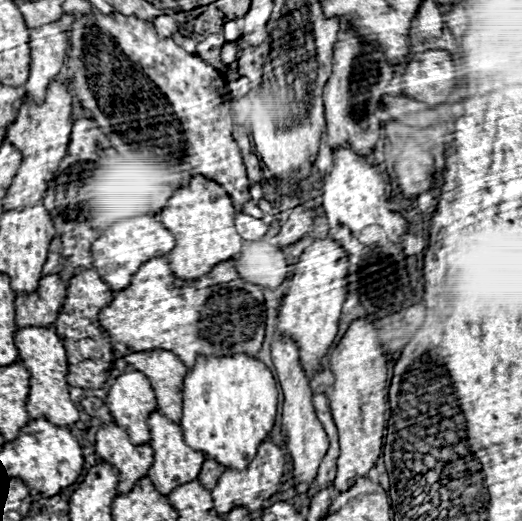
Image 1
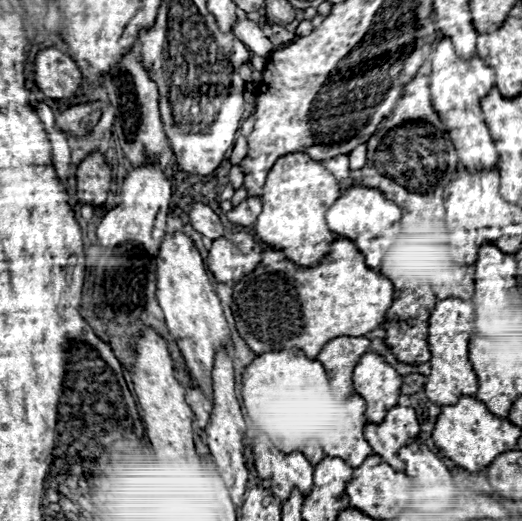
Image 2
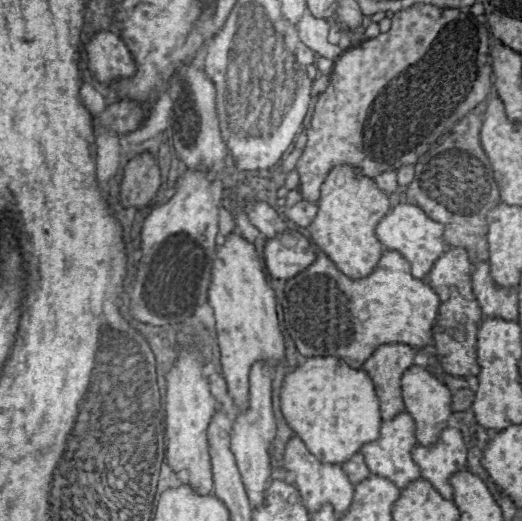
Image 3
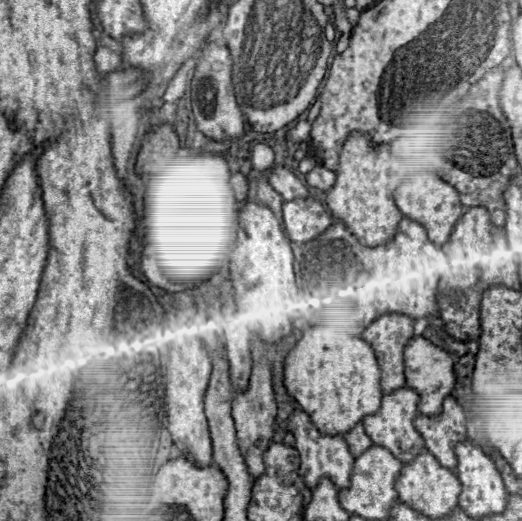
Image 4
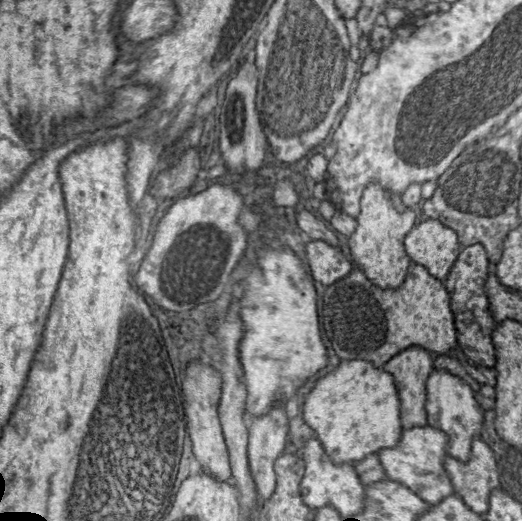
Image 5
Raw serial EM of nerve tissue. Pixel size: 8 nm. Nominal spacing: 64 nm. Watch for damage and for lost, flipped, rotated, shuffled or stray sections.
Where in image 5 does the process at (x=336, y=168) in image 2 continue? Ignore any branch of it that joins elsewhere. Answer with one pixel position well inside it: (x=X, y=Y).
(x=412, y=197)

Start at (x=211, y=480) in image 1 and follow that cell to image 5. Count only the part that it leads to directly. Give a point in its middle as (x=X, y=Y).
(x=370, y=471)

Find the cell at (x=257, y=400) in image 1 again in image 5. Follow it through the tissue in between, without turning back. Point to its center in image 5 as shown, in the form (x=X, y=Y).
(x=353, y=407)

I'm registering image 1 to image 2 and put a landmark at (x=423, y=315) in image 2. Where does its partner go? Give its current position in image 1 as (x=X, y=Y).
(x=67, y=342)

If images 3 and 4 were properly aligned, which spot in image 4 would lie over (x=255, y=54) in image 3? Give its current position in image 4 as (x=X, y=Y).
(x=273, y=15)

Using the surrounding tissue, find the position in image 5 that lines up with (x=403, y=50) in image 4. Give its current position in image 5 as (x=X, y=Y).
(x=438, y=74)

